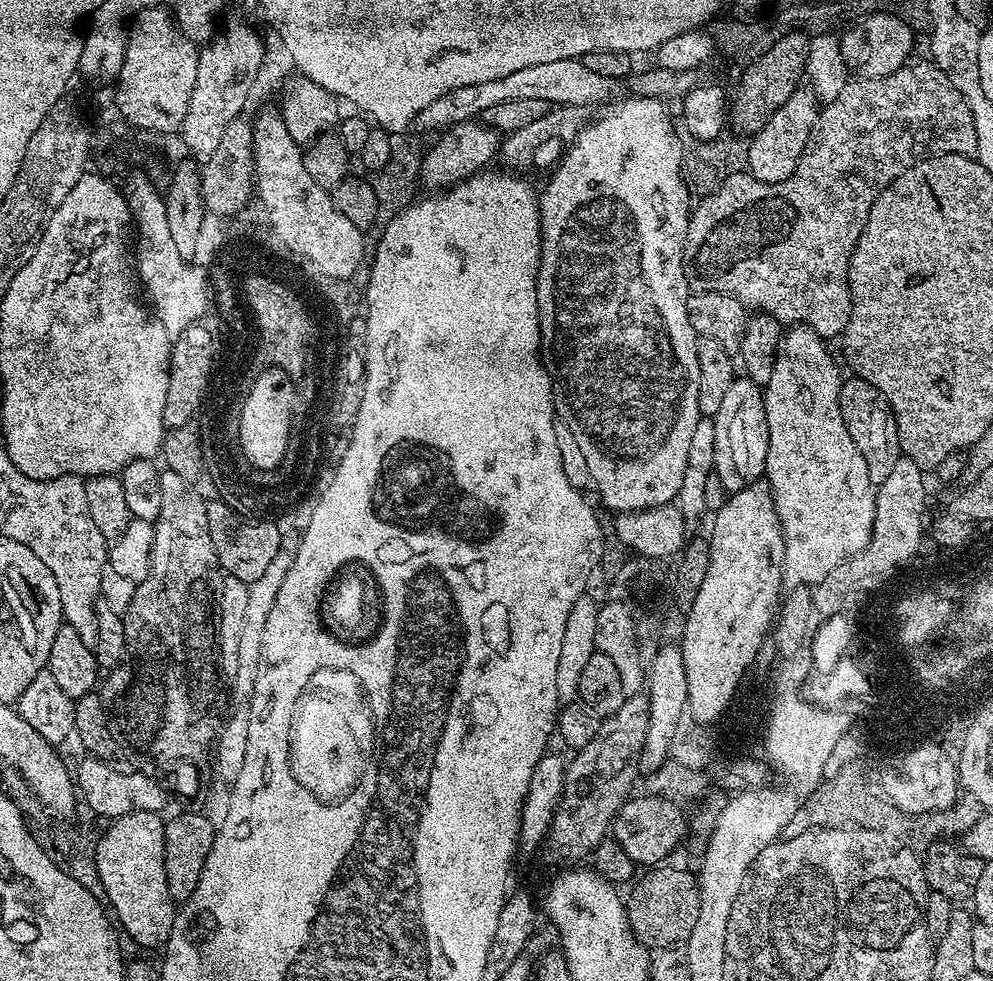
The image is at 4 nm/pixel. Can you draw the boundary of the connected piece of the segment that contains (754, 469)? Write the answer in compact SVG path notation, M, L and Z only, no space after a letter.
M747 378L732 381L714 418L714 466L728 494L742 490L764 476L768 427L761 385Z

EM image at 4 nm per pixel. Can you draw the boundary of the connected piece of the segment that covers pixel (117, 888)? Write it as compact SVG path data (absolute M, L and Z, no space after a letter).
M130 813L124 817L113 819L108 829L100 836L100 841L94 847L98 878L102 878L104 896L107 903L112 903L111 911L116 911L115 919L120 919L119 927L124 927L123 935L141 944L144 948L156 948L167 944L170 930L174 926L174 918L178 911L177 901L170 894L170 886L166 886L166 862L164 861L164 825L165 821L157 813Z

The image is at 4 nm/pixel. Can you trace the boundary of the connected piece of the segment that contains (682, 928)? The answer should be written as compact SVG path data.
M652 866L647 869L644 877L637 879L631 885L632 893L626 896L628 921L632 932L640 943L649 950L670 947L672 944L684 944L699 917L699 882L695 871L687 872L684 868L668 868L669 866Z

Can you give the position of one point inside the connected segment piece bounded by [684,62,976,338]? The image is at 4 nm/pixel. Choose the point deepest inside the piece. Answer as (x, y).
(782, 249)

